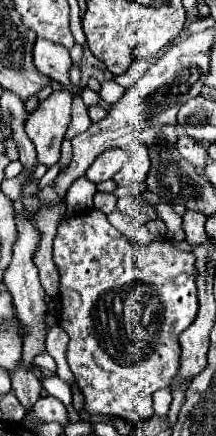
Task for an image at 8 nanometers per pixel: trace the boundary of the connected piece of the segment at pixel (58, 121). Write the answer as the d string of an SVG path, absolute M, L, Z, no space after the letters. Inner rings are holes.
M69 90L51 92L27 120L25 132L37 148L39 164L53 166L59 160L61 140L71 122L71 98Z

